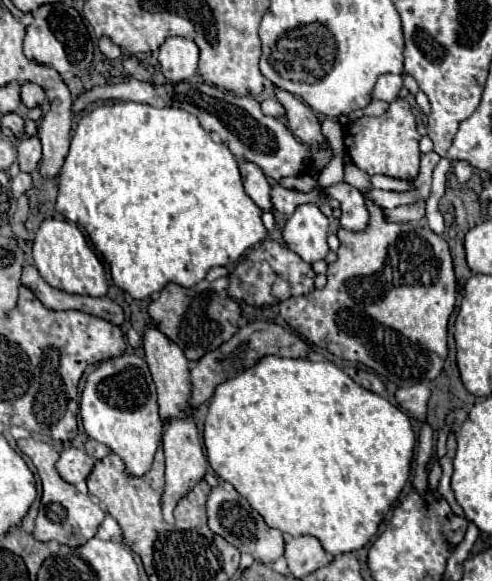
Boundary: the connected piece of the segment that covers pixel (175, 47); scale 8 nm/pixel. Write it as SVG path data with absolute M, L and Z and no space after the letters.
M172 36L160 46L158 62L168 82L178 84L190 80L196 74L198 66L198 46L188 38Z

